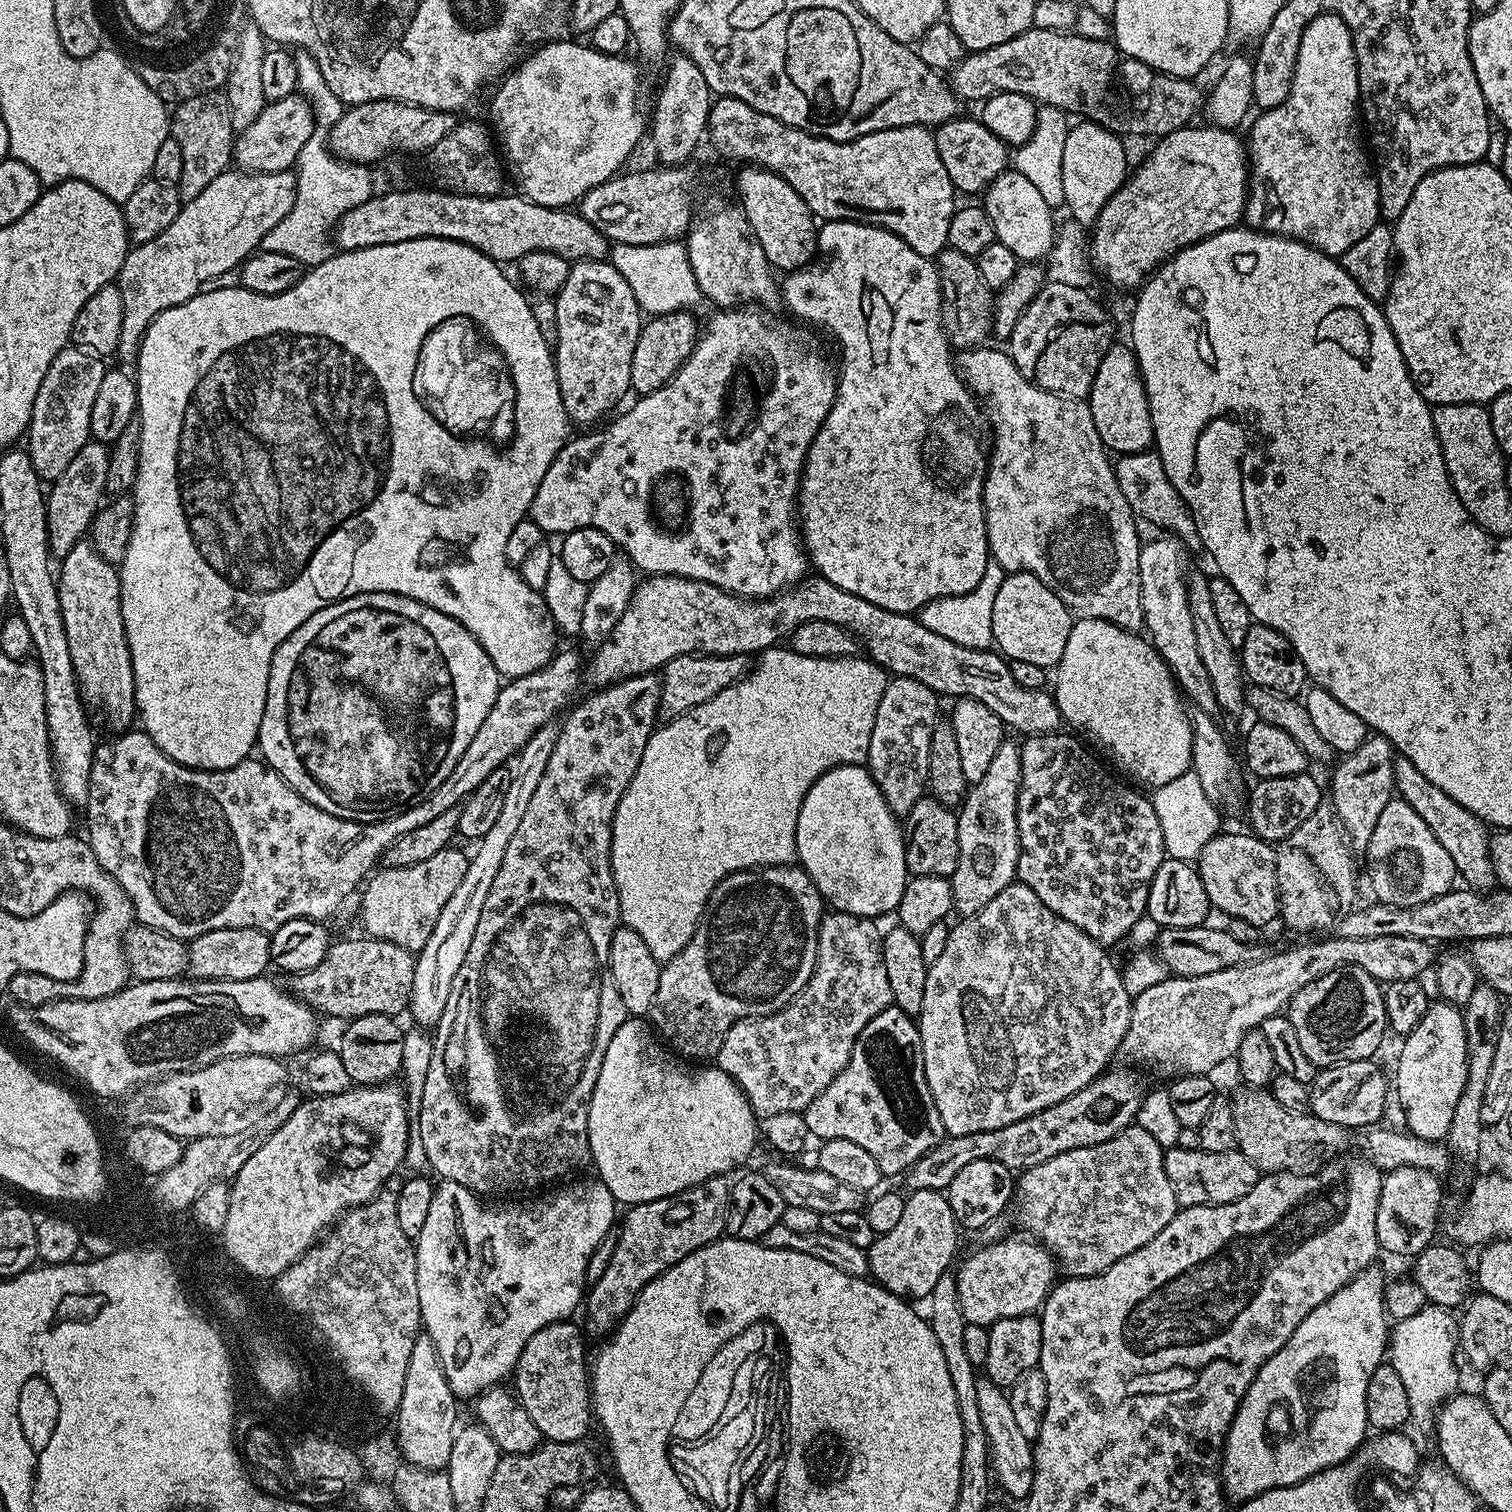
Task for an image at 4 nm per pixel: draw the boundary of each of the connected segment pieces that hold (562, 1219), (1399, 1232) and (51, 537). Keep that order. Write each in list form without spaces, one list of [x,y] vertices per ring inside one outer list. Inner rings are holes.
[[[599,1178],[592,1180],[576,1180],[564,1182],[557,1192],[545,1191],[541,1200],[528,1200],[524,1208],[484,1208],[485,1201],[478,1198],[477,1193],[468,1191],[466,1186],[458,1186],[447,1182],[435,1185],[434,1202],[430,1202],[430,1215],[426,1218],[426,1226],[422,1226],[422,1234],[414,1242],[416,1246],[416,1269],[418,1270],[418,1302],[420,1303],[420,1322],[426,1329],[426,1335],[434,1342],[438,1350],[438,1358],[442,1356],[464,1356],[464,1392],[468,1398],[475,1397],[485,1390],[499,1385],[500,1376],[509,1375],[515,1369],[516,1360],[522,1354],[524,1344],[530,1342],[534,1334],[542,1326],[550,1326],[556,1320],[567,1320],[572,1311],[582,1304],[582,1288],[580,1284],[586,1274],[588,1256],[594,1254],[596,1241],[601,1240],[606,1232],[613,1231],[612,1200],[614,1194]]]
[[[1402,1166],[1383,1173],[1376,1215],[1376,1233],[1381,1249],[1392,1256],[1414,1258],[1433,1243],[1436,1223],[1440,1220],[1440,1203],[1444,1200],[1441,1177],[1421,1168]]]
[[[94,439],[78,450],[66,470],[57,480],[51,481],[46,492],[46,522],[48,523],[48,551],[53,557],[62,558],[78,541],[85,539],[91,529],[92,519],[100,511],[108,492],[107,474],[110,470],[110,448]]]

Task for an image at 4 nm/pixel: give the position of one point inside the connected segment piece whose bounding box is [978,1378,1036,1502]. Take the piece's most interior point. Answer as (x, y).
(1010, 1454)

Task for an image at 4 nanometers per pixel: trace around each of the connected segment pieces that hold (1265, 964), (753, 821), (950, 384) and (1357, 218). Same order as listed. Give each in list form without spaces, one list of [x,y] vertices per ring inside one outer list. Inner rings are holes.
[[[1382,934],[1382,938],[1342,938],[1341,936],[1333,935],[1331,937],[1332,940],[1324,940],[1324,939],[1328,939],[1328,938],[1316,938],[1316,939],[1313,939],[1313,940],[1316,940],[1313,942],[1313,944],[1300,944],[1297,946],[1297,948],[1284,948],[1281,950],[1281,952],[1274,953],[1273,956],[1267,956],[1267,954],[1264,954],[1264,955],[1261,955],[1259,959],[1253,961],[1252,963],[1236,965],[1233,968],[1218,970],[1217,973],[1205,974],[1201,977],[1182,977],[1182,976],[1173,975],[1169,979],[1163,980],[1162,982],[1158,982],[1157,984],[1155,984],[1154,986],[1150,986],[1146,990],[1142,990],[1142,994],[1138,994],[1133,999],[1132,1013],[1130,1014],[1130,1026],[1126,1030],[1126,1034],[1124,1035],[1124,1037],[1122,1038],[1122,1042],[1120,1043],[1119,1055],[1121,1057],[1125,1056],[1125,1058],[1129,1060],[1129,1062],[1127,1061],[1129,1065],[1138,1066],[1134,1064],[1145,1064],[1145,1066],[1148,1068],[1157,1068],[1158,1071],[1165,1072],[1165,1074],[1168,1075],[1168,1078],[1172,1078],[1175,1076],[1203,1076],[1205,1074],[1211,1073],[1213,1071],[1211,1068],[1216,1068],[1219,1066],[1219,1064],[1226,1063],[1227,1060],[1229,1063],[1229,1061],[1231,1061],[1233,1057],[1235,1057],[1236,1051],[1238,1050],[1238,1046],[1242,1042],[1242,1038],[1244,1037],[1245,1034],[1247,1034],[1249,1030],[1251,1030],[1252,1028],[1259,1028],[1261,1022],[1264,1021],[1266,1018],[1270,1018],[1271,1016],[1283,1013],[1285,1009],[1287,1009],[1288,1005],[1291,1004],[1292,999],[1294,998],[1294,994],[1298,994],[1298,990],[1302,990],[1302,986],[1306,986],[1307,984],[1312,982],[1314,978],[1320,978],[1322,974],[1326,974],[1330,970],[1334,970],[1335,968],[1341,968],[1343,964],[1349,964],[1350,966],[1358,966],[1362,970],[1366,970],[1366,974],[1370,974],[1373,978],[1375,978],[1375,980],[1379,980],[1384,984],[1389,984],[1390,982],[1398,982],[1399,980],[1417,979],[1419,974],[1421,974],[1422,970],[1426,970],[1427,968],[1433,967],[1433,964],[1434,964],[1434,953],[1432,954],[1433,945],[1429,943],[1429,941],[1419,940],[1418,938],[1398,938],[1398,934]]]
[[[777,646],[775,648],[768,648],[766,651],[759,653],[759,655],[755,657],[748,675],[744,676],[738,682],[726,686],[726,690],[722,690],[722,694],[714,694],[714,698],[710,698],[710,702],[702,702],[702,706],[694,706],[690,711],[685,712],[684,715],[677,716],[674,720],[661,723],[659,727],[653,731],[652,737],[646,742],[646,750],[642,754],[642,762],[634,774],[630,786],[626,786],[626,794],[622,794],[622,802],[618,802],[618,810],[614,814],[614,822],[612,823],[612,873],[614,874],[614,882],[618,890],[620,919],[623,927],[637,932],[642,938],[642,942],[646,942],[646,946],[650,948],[650,954],[652,954],[656,960],[663,962],[670,958],[674,958],[680,953],[682,946],[686,946],[686,942],[690,942],[690,938],[694,934],[694,930],[700,921],[700,915],[704,913],[704,907],[708,905],[710,894],[714,890],[714,886],[718,886],[718,882],[722,882],[722,878],[726,878],[731,872],[746,872],[753,868],[769,868],[770,866],[778,866],[779,864],[790,864],[796,860],[798,810],[802,806],[802,802],[806,798],[810,786],[814,786],[814,782],[818,782],[818,778],[821,774],[829,772],[831,768],[837,768],[840,764],[867,765],[868,751],[870,750],[870,734],[874,734],[874,718],[878,718],[878,702],[882,702],[882,694],[886,690],[889,679],[889,673],[881,668],[875,660],[865,658],[860,654],[855,656],[843,656],[842,658],[822,658],[821,656],[798,654],[797,652],[793,652],[791,647],[788,646]]]
[[[825,220],[816,234],[816,254],[812,263],[787,273],[783,279],[783,307],[788,307],[797,316],[797,321],[809,325],[824,324],[825,330],[836,336],[840,343],[838,391],[830,406],[830,414],[826,414],[814,442],[810,442],[804,470],[800,474],[798,527],[811,567],[817,568],[815,571],[834,586],[856,594],[875,606],[909,614],[919,613],[920,609],[938,598],[961,596],[974,590],[974,586],[982,582],[982,574],[986,574],[986,566],[990,562],[984,521],[984,479],[988,473],[990,451],[985,437],[989,435],[990,425],[980,401],[973,396],[958,371],[953,349],[940,325],[940,279],[935,263],[915,252],[902,238],[876,224],[861,224],[858,220]]]
[[[1332,12],[1322,14],[1310,22],[1302,30],[1302,38],[1298,46],[1298,54],[1294,62],[1294,78],[1290,82],[1290,92],[1286,94],[1286,102],[1282,102],[1273,108],[1265,108],[1259,113],[1260,117],[1252,124],[1252,129],[1246,136],[1246,144],[1252,147],[1250,152],[1250,171],[1248,172],[1248,199],[1244,202],[1243,223],[1249,228],[1255,228],[1257,232],[1270,232],[1273,236],[1288,236],[1291,240],[1300,240],[1303,244],[1309,244],[1328,256],[1339,258],[1343,252],[1350,250],[1354,242],[1358,242],[1381,219],[1380,195],[1378,194],[1378,182],[1374,171],[1373,161],[1366,151],[1365,141],[1362,139],[1362,124],[1358,119],[1358,105],[1360,103],[1360,87],[1358,86],[1358,62],[1354,54],[1354,42],[1346,22],[1342,22],[1340,16]]]

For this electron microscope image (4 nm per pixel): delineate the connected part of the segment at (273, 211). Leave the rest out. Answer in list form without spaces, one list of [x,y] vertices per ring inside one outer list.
[[[292,170],[223,172],[198,198],[181,207],[178,218],[158,238],[135,245],[122,262],[118,277],[122,290],[122,335],[118,338],[116,356],[135,361],[142,338],[158,314],[194,298],[214,278],[236,272],[260,248],[262,238],[290,214],[297,183],[297,173]]]

